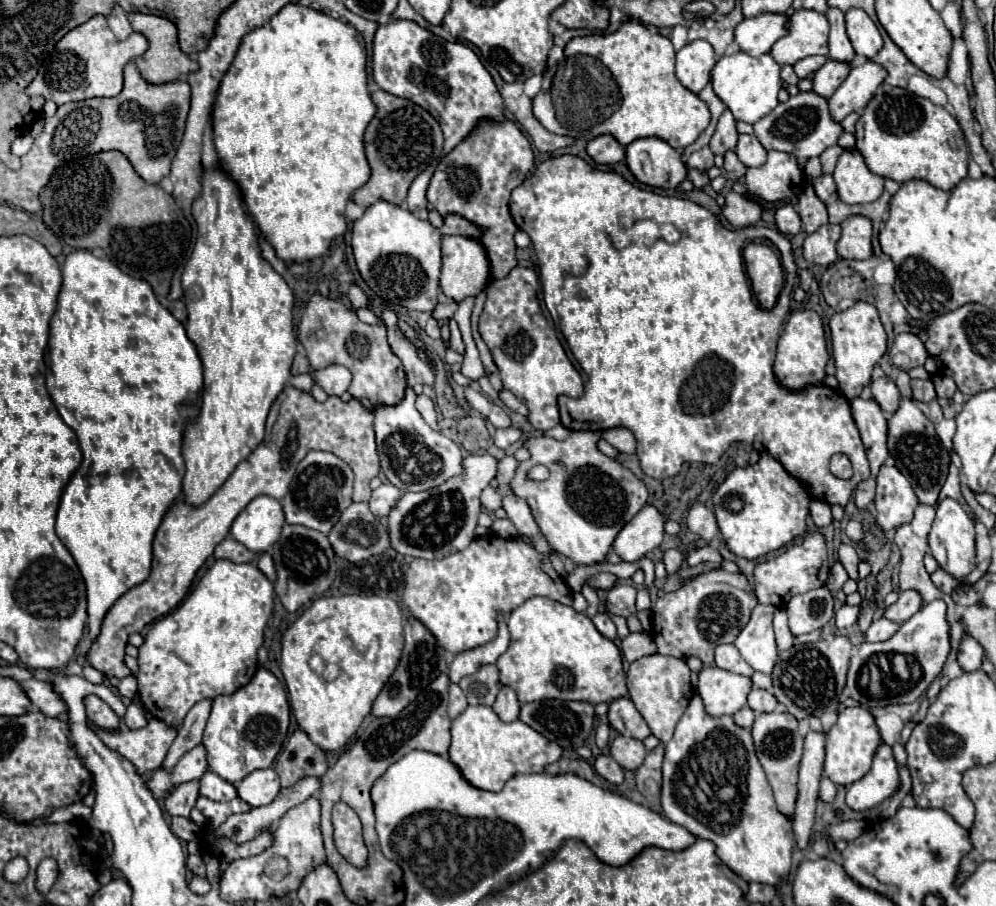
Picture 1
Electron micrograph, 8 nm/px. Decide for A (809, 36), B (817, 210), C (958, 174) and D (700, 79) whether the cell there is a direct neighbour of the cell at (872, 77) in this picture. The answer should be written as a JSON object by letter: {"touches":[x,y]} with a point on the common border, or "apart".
{"A":"apart","B":"apart","C":{"touches":[870,100]},"D":"apart"}

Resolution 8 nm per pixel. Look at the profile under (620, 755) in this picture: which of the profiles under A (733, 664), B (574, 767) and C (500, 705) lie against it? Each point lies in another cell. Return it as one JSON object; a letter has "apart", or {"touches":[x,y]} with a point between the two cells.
{"A":"apart","B":"apart","C":"apart"}

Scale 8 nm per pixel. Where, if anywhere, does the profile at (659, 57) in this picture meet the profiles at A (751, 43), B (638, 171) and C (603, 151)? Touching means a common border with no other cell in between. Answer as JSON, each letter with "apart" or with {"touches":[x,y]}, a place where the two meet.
{"A":"apart","B":{"touches":[656,137]},"C":{"touches":[610,135]}}

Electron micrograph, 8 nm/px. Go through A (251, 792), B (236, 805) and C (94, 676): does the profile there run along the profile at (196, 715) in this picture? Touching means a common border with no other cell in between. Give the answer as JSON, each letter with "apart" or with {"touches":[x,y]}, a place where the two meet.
{"A":"apart","B":"apart","C":"apart"}

